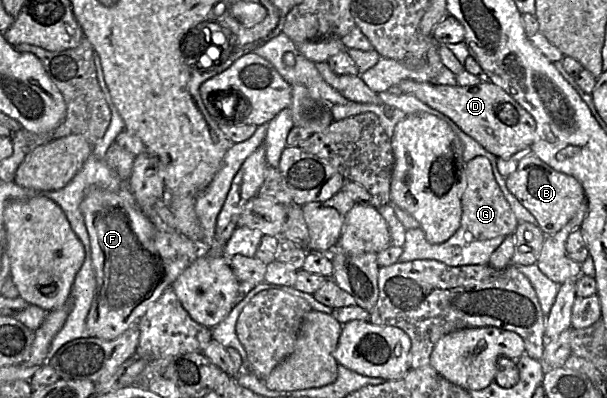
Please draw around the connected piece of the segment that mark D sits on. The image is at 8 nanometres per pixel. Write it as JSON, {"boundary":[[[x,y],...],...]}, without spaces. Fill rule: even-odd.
{"boundary":[[[404,79],[397,86],[403,93],[415,96],[448,116],[467,135],[497,158],[510,159],[521,150],[531,147],[535,140],[535,119],[511,95],[492,82],[463,87]]]}

